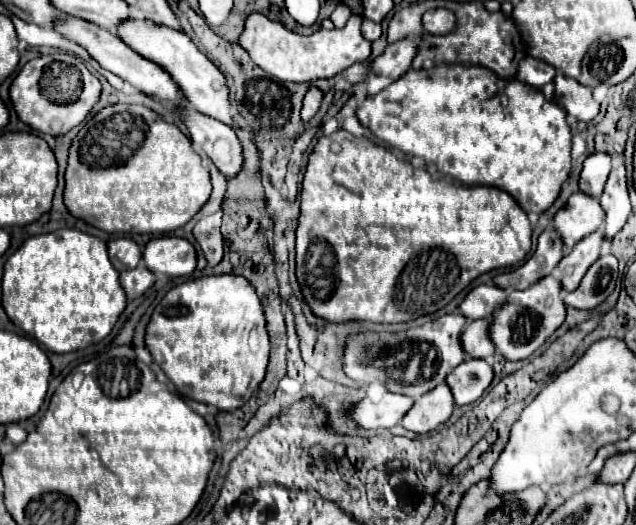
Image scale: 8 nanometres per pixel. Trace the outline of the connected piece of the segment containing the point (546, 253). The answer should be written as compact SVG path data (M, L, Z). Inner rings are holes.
M548 226L538 238L538 248L532 254L532 258L516 270L498 274L492 282L498 288L524 290L524 288L532 286L534 282L538 282L540 278L544 278L546 274L550 274L562 256L564 256L562 240L558 238L558 234L554 234L554 228Z

